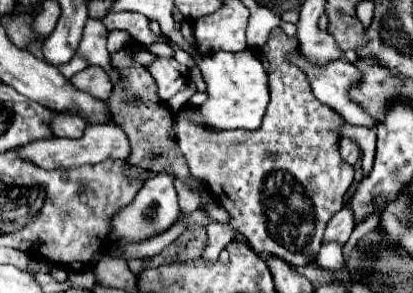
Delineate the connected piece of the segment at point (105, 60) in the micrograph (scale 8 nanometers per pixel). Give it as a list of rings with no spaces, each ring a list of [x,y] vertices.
[[[87,19],[83,39],[77,47],[77,57],[87,59],[89,67],[97,65],[99,69],[105,69],[109,73],[109,79],[113,81],[113,85],[117,85],[117,69],[113,69],[113,65],[109,65],[109,51],[105,47],[107,35],[107,28],[99,19]]]

